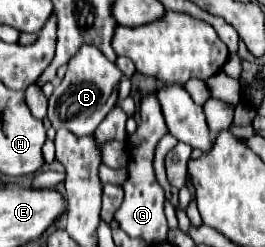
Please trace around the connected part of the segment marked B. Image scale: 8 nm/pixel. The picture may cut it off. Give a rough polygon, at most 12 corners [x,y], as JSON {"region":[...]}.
{"region":[[92,45],[54,89],[54,129],[94,133],[118,99],[120,69]]}

